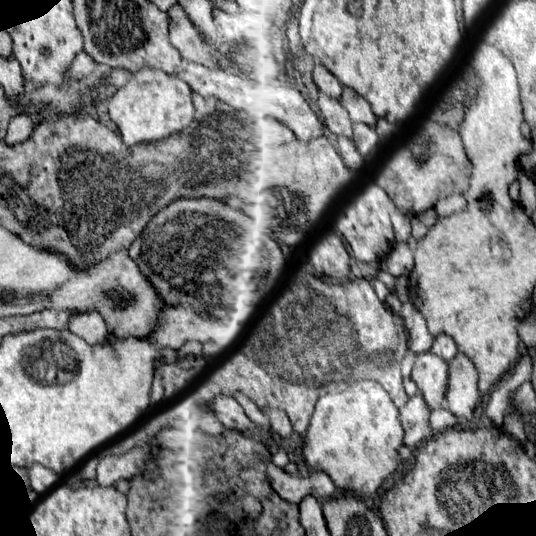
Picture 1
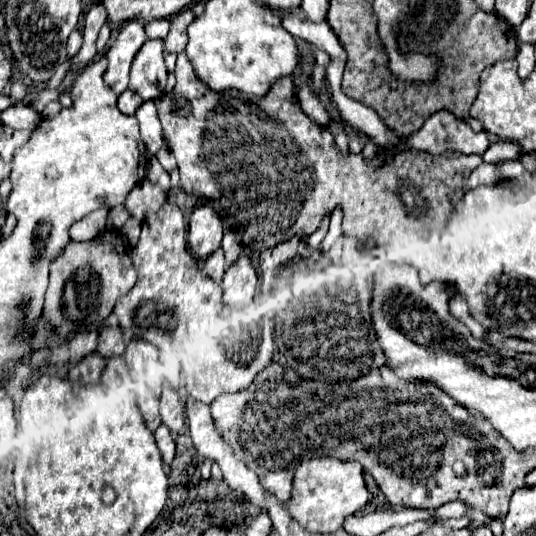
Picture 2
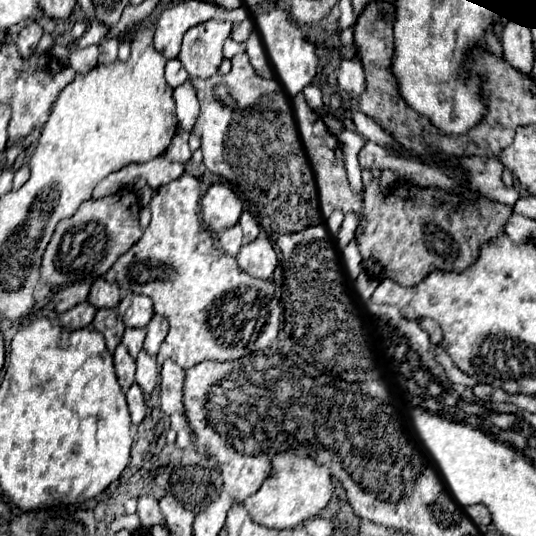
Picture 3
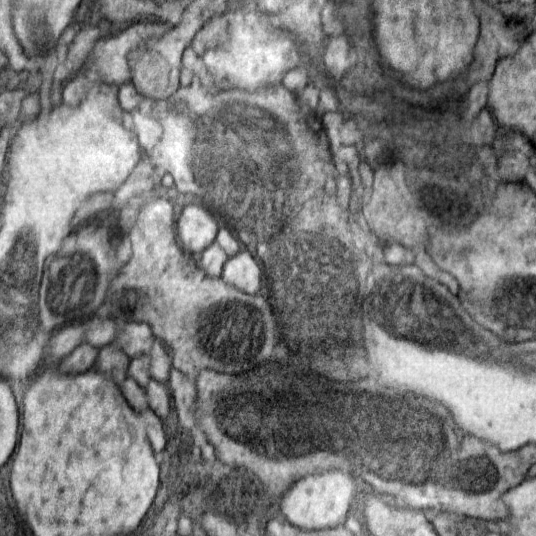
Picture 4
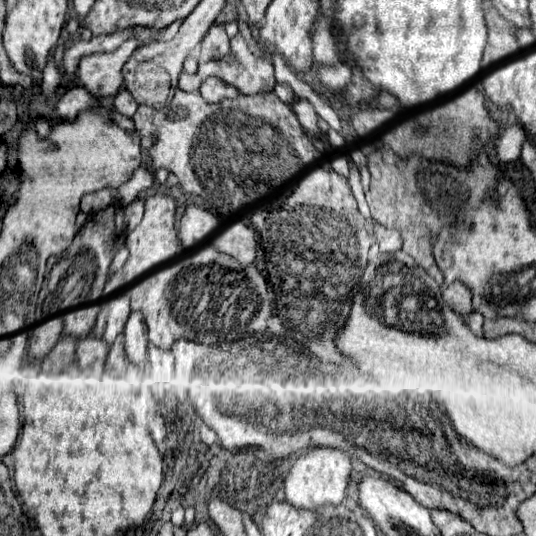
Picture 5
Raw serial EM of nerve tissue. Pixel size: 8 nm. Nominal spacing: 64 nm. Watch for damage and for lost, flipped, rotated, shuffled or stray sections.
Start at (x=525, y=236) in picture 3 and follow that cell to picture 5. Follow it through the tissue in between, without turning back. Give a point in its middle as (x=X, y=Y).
(x=509, y=144)

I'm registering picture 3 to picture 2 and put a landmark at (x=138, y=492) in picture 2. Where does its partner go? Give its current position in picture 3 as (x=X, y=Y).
(x=104, y=450)

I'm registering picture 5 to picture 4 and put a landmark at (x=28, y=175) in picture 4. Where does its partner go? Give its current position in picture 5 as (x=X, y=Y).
(x=34, y=174)

